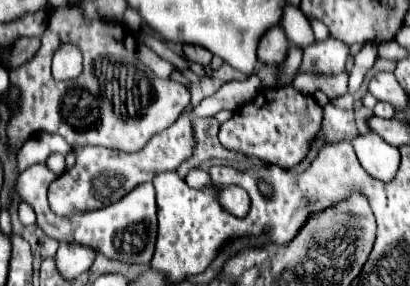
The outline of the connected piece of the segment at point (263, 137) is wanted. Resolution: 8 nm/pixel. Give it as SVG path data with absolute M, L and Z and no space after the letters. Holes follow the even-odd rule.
M293 86L261 90L251 102L234 111L232 117L220 125L219 141L233 152L265 160L281 168L293 168L309 154L311 142L321 130L323 108L313 96L297 92ZM303 110L303 114L299 114Z

